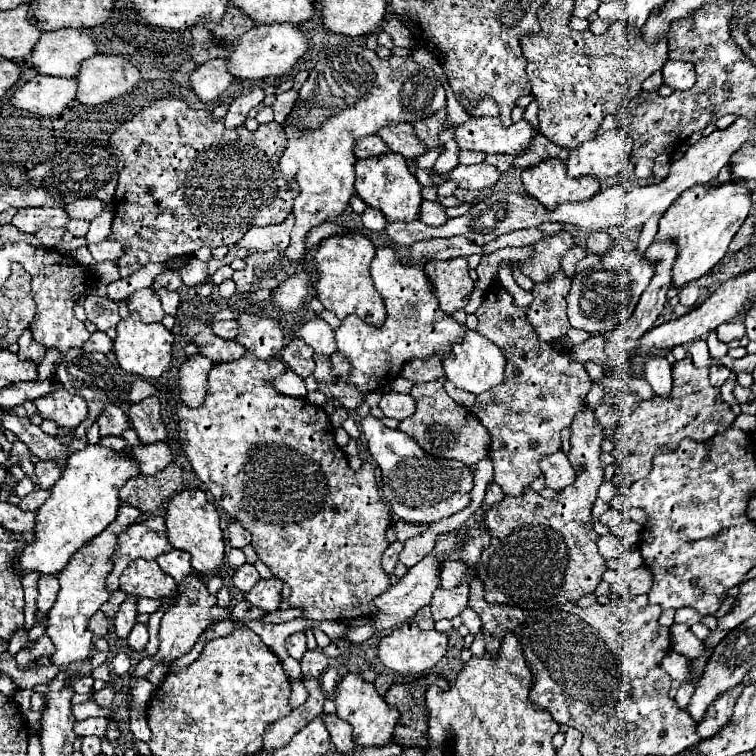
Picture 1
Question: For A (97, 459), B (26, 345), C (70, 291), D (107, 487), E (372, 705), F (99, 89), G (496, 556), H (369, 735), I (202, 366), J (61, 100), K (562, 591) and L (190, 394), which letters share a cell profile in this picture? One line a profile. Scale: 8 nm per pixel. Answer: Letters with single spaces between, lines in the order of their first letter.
A D
B
C
E H
F
G K
I L
J

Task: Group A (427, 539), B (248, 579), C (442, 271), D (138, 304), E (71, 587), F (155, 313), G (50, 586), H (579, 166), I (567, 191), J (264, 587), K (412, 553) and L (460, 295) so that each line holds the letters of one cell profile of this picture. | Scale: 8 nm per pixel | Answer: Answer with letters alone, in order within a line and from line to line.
A K
B
C L
D F
E
G
H
I
J

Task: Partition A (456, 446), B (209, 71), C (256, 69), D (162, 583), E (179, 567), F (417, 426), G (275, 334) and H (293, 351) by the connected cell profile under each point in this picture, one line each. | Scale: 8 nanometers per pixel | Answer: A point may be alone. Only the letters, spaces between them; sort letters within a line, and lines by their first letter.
A F
B
C
D
E
G
H

